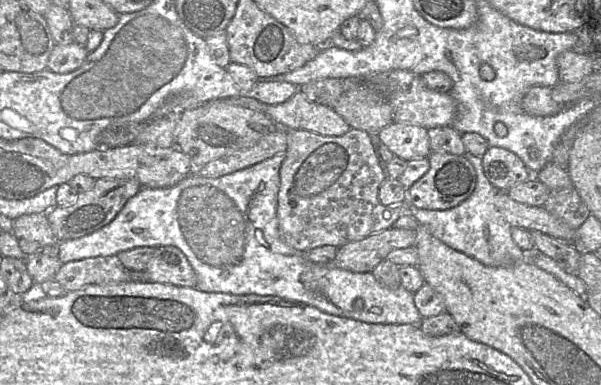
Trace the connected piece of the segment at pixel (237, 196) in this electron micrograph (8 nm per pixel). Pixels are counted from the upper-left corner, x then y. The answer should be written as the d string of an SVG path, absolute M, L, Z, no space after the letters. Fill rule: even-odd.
M285 153L276 154L253 166L219 178L205 178L193 172L170 187L141 188L106 226L89 235L59 242L58 259L65 264L85 258L117 255L136 247L173 246L182 251L188 259L197 277L195 288L203 292L274 296L363 323L419 325L423 318L415 306L414 295L402 285L392 290L379 284L372 273L354 273L314 263L307 260L303 252L290 247L281 239L277 207L280 168L284 158ZM356 299L364 301L363 310L354 309Z

